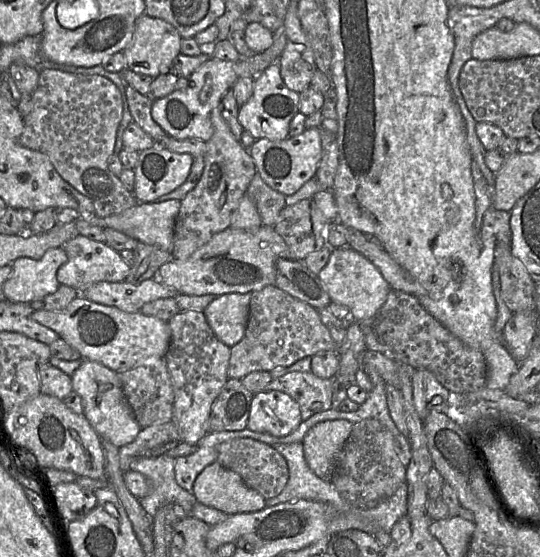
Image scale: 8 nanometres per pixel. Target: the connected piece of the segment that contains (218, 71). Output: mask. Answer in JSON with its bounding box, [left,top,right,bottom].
[152,49,273,142]

